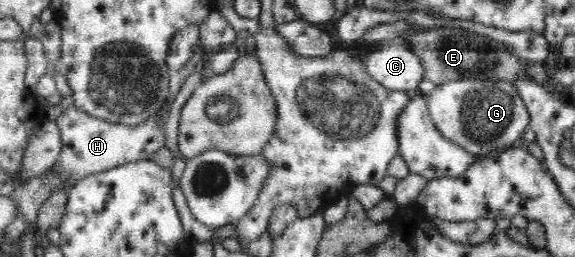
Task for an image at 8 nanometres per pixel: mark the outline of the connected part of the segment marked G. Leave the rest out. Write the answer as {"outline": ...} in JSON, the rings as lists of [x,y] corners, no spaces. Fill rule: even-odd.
{"outline":[[[455,79],[435,86],[425,98],[439,133],[477,157],[519,147],[530,123],[528,109],[518,90],[502,79]]]}

